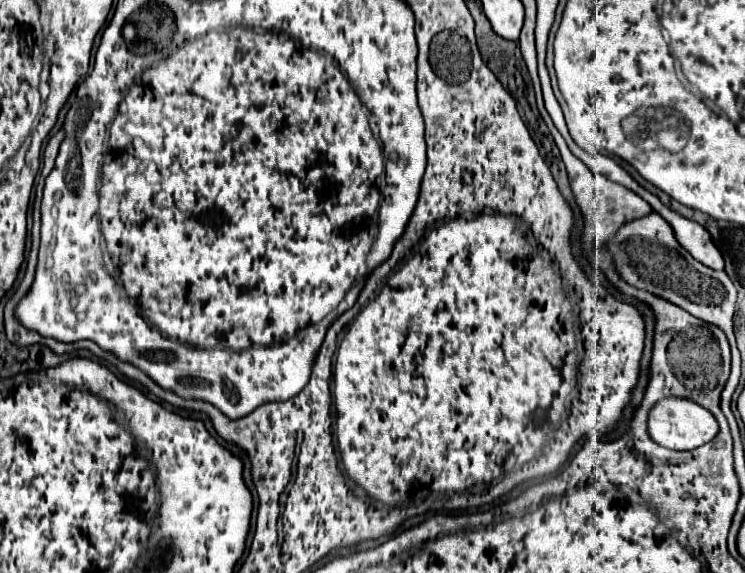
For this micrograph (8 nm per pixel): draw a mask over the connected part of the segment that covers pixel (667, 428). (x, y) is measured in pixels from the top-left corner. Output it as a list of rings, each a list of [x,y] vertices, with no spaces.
[[[667,398],[663,402],[659,402],[651,412],[649,412],[649,436],[671,450],[693,450],[699,448],[707,442],[711,442],[715,438],[715,434],[719,432],[717,420],[713,418],[713,414],[701,406],[697,406],[695,402],[689,400],[679,400],[679,398]]]

